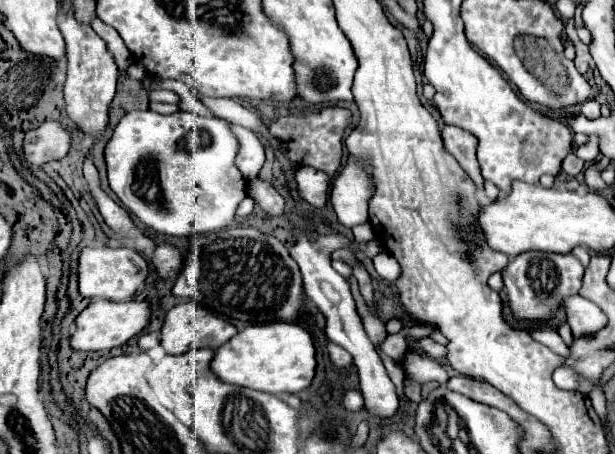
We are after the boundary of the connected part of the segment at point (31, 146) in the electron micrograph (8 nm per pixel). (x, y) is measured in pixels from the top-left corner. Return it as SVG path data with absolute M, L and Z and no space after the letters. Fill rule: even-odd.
M55 120L43 122L25 136L25 158L33 166L43 166L51 160L61 160L71 148L71 132Z

